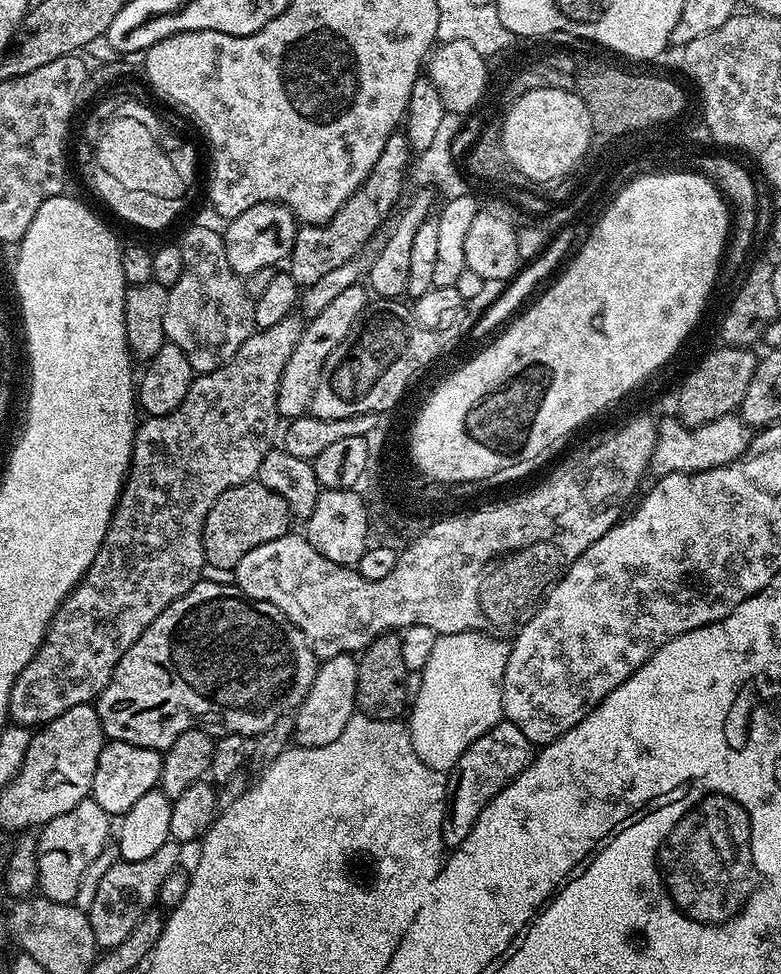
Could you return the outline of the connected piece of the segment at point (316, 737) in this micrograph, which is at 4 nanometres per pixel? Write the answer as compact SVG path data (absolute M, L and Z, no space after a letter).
M355 655L335 656L323 661L316 669L316 677L300 707L294 712L294 740L301 748L330 746L346 722L357 711L356 691L358 690L358 660Z

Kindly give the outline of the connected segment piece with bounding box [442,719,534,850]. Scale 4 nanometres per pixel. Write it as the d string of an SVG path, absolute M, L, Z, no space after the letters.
M503 719L495 724L478 742L474 742L458 758L458 762L452 767L450 773L450 787L448 790L448 801L444 809L444 821L442 822L442 838L445 849L457 848L474 830L474 822L478 822L478 814L484 809L500 791L505 788L526 766L531 762L534 755L534 745L514 726L510 721Z

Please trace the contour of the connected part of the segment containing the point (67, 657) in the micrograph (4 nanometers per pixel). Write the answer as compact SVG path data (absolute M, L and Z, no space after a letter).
M293 314L282 322L278 322L278 326L253 331L252 336L246 338L246 342L242 342L240 349L226 363L218 366L218 370L201 372L193 379L190 390L186 390L186 398L182 398L182 406L178 406L165 416L148 416L139 421L132 447L132 465L128 467L128 477L124 479L124 489L120 491L120 501L116 504L112 521L106 530L106 538L84 577L77 582L70 595L58 606L54 618L48 623L44 641L38 646L34 658L30 658L30 662L26 662L22 674L18 674L18 678L10 690L10 702L8 703L8 718L11 723L23 724L25 728L32 730L58 718L58 714L66 714L66 710L70 710L74 706L92 704L100 695L101 690L110 682L122 654L126 654L126 650L130 650L130 646L134 646L134 642L138 642L138 638L144 633L146 626L150 626L150 622L154 622L154 618L158 618L158 614L162 614L162 610L166 610L166 606L170 606L170 602L182 598L182 594L190 591L202 578L203 572L200 571L205 571L206 568L202 550L202 526L206 522L206 514L210 514L210 506L214 506L214 502L218 502L218 498L222 494L226 494L226 490L253 479L258 466L262 466L262 458L266 458L266 454L272 451L274 447L272 439L275 436L277 439L278 436L278 428L276 432L278 382L282 378L282 370L286 370L286 362L290 359L290 353L294 351L294 346L298 346L298 338L302 334L304 326L305 321L299 315Z

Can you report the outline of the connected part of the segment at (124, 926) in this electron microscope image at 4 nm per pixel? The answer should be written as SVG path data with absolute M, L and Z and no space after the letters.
M169 842L162 845L150 858L142 858L142 862L120 860L112 864L100 876L96 884L96 893L92 896L92 905L86 911L90 918L90 930L94 930L97 949L107 950L126 942L130 938L130 930L157 903L158 893L166 874L170 874L181 863L181 845Z

